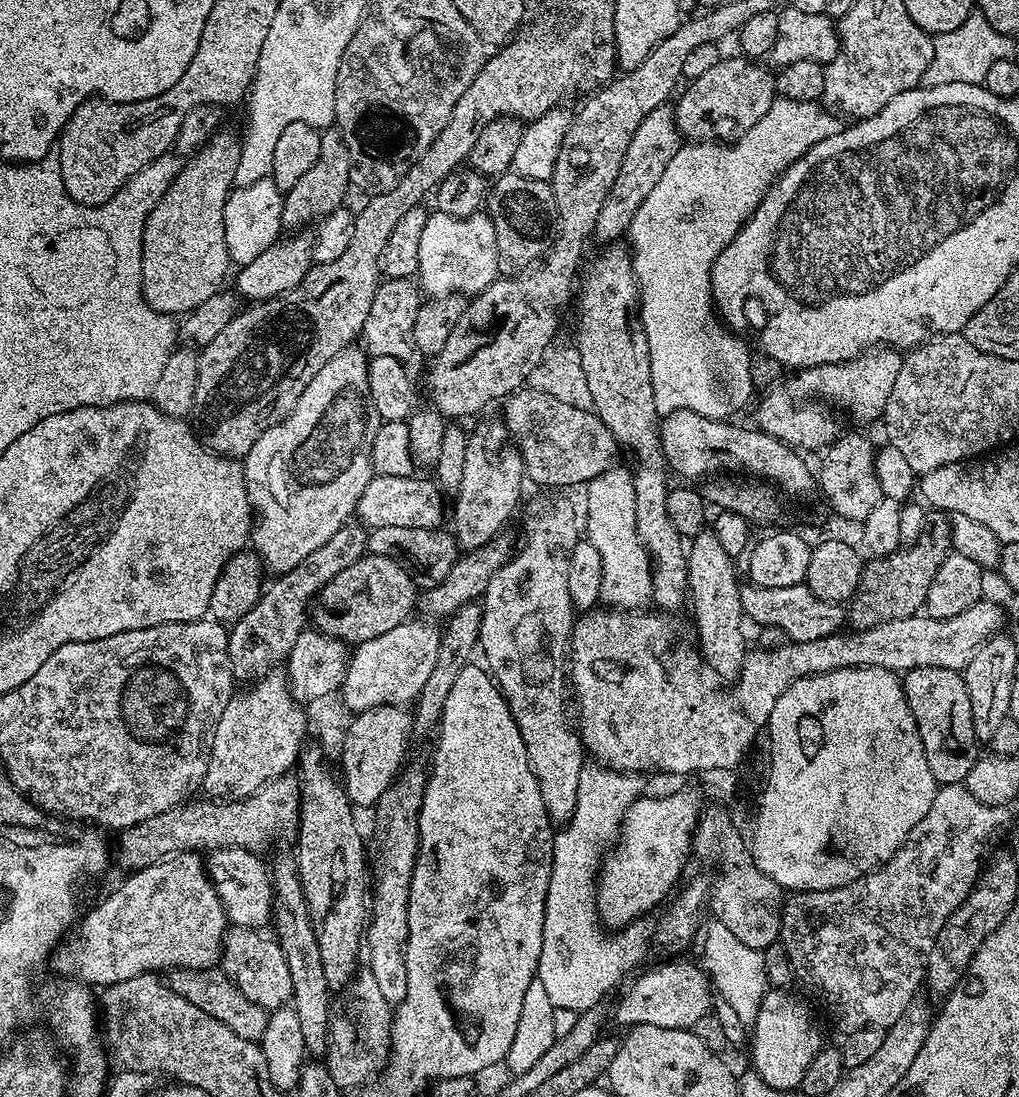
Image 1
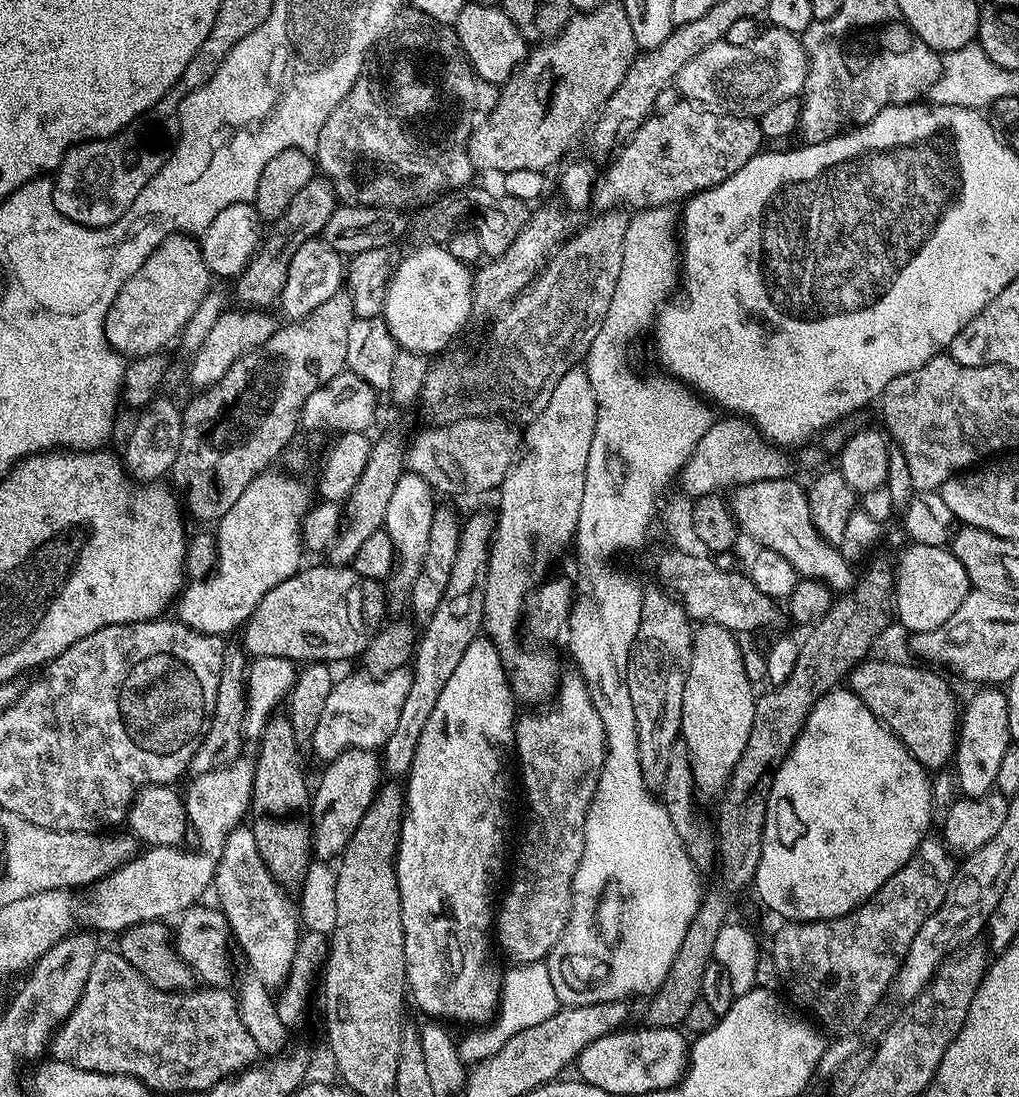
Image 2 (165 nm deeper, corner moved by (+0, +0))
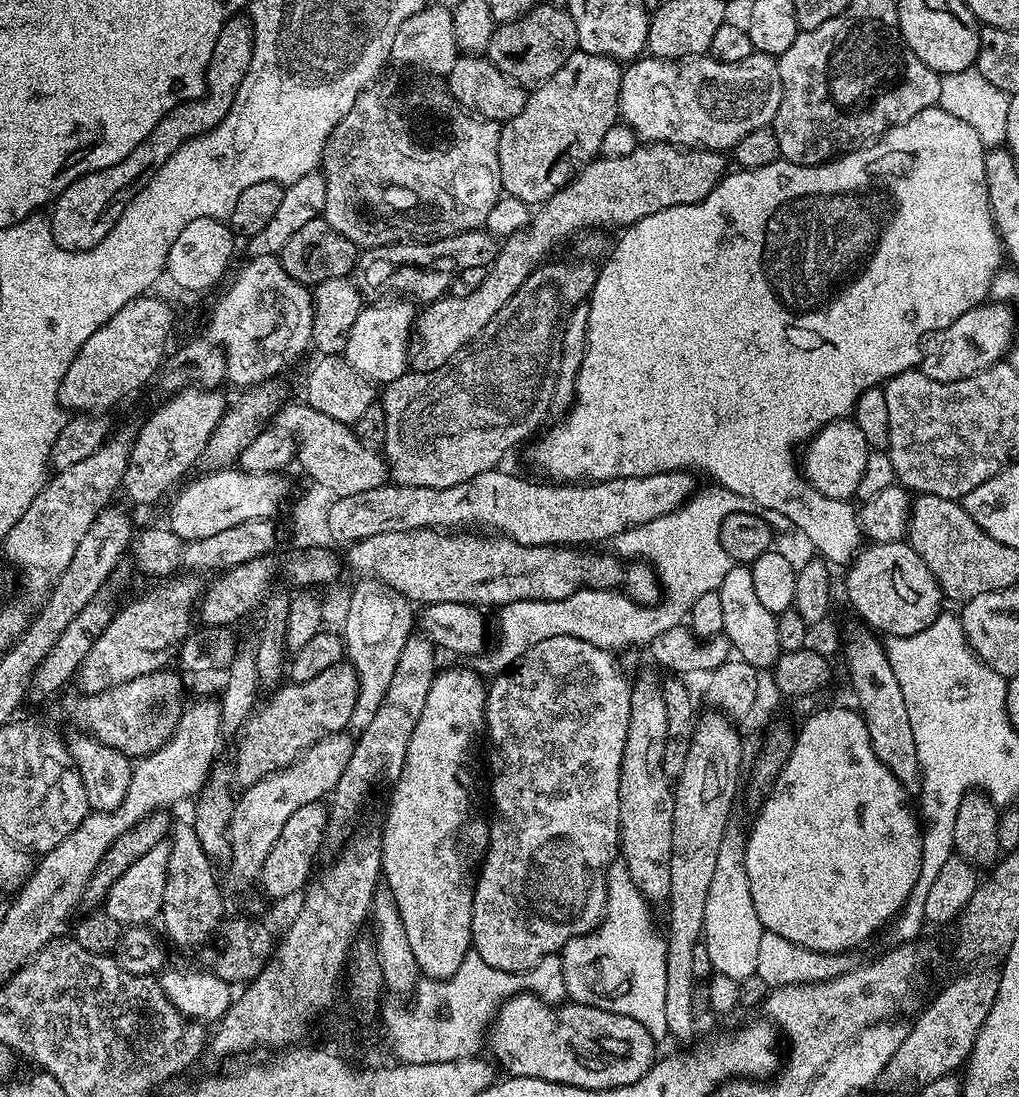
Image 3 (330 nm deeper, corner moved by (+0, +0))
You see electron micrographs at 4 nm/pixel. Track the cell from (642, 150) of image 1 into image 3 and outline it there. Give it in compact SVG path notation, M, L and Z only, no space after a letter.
M580 258L575 262L577 264L550 264L548 262L535 268L530 274L530 278L526 278L526 282L522 282L520 289L510 298L510 302L506 302L506 306L502 306L502 310L498 310L498 314L494 314L492 321L480 331L478 338L474 338L454 359L446 362L446 366L429 372L408 370L404 376L397 378L394 382L383 385L384 430L382 433L382 445L384 444L384 448L382 447L382 455L388 462L391 483L400 486L418 486L419 488L458 486L458 482L470 482L470 478L478 478L478 474L493 471L499 465L496 463L511 448L518 447L527 436L533 435L532 437L535 437L537 435L536 427L543 422L548 408L551 409L553 407L552 395L554 394L554 386L556 385L556 379L560 373L560 363L562 362L564 323L567 322L568 316L575 308L579 304L585 303L588 297L591 296L592 287L596 281L598 268L591 259Z

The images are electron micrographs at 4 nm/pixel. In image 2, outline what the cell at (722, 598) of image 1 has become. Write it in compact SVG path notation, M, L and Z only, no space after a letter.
M701 623L692 637L692 657L690 670L686 674L686 690L682 690L682 722L680 736L688 748L690 766L694 774L694 789L704 796L719 797L728 786L734 766L738 766L738 758L742 758L742 750L746 750L746 738L750 738L750 726L754 726L754 706L757 693L754 686L746 678L746 670L742 666L742 644L729 628L717 624Z

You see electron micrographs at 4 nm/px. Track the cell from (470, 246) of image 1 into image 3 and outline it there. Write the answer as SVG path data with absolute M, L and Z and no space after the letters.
M396 298L365 306L358 314L358 322L354 322L350 330L348 341L344 343L342 355L348 364L380 386L404 376L410 364L412 333L418 315L417 309L413 307L413 303Z

